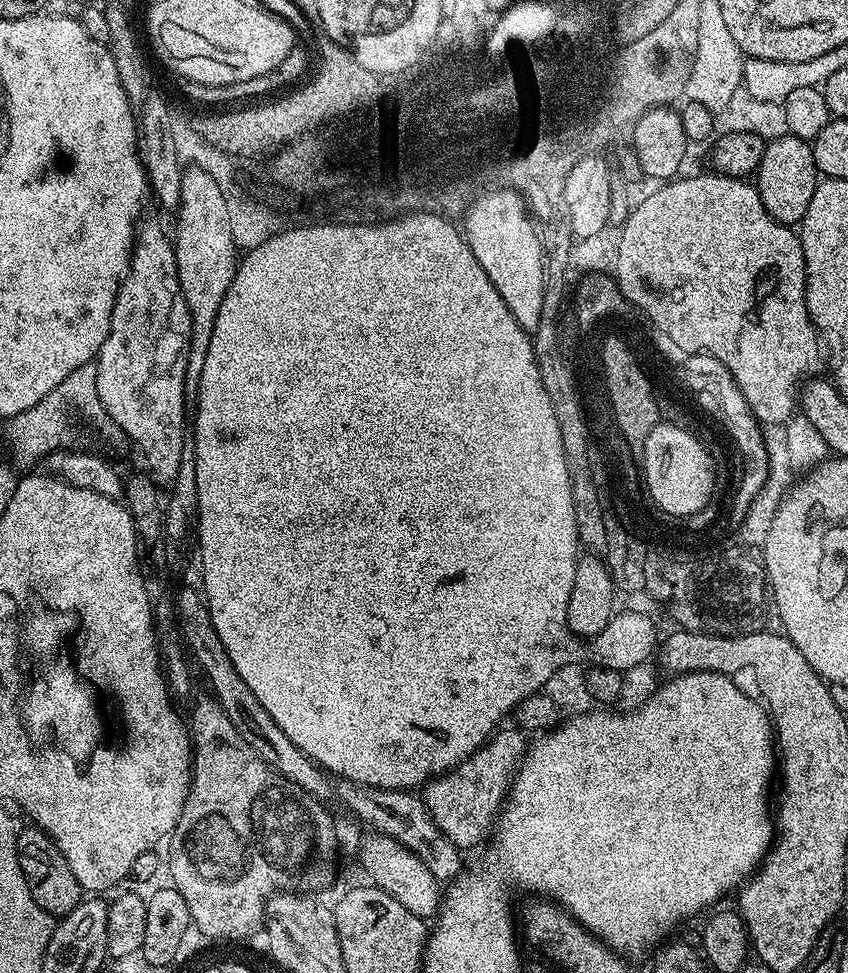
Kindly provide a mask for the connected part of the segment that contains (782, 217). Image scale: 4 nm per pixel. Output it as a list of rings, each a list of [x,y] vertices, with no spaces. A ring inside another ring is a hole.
[[[786,135],[765,143],[762,162],[756,167],[754,183],[762,198],[762,206],[780,224],[799,225],[806,214],[806,206],[810,206],[810,198],[814,198],[814,190],[818,183],[818,173],[811,143],[794,135]]]

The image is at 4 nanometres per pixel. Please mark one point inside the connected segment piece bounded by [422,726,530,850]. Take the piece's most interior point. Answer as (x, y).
(465, 802)

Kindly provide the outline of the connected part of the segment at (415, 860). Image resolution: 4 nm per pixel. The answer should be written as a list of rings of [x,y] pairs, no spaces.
[[[372,832],[360,846],[360,862],[375,887],[397,898],[402,906],[420,919],[435,917],[442,899],[441,883],[430,873],[426,864],[408,848],[394,842],[389,836]]]

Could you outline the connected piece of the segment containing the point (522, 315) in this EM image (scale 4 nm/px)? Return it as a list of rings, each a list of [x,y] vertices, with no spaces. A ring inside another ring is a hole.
[[[500,186],[496,190],[497,192],[488,192],[485,196],[478,197],[476,201],[471,201],[472,209],[469,210],[464,224],[462,223],[462,235],[470,246],[474,258],[478,258],[478,266],[482,266],[482,270],[486,270],[486,278],[490,278],[490,282],[494,282],[494,290],[498,290],[498,294],[502,294],[502,302],[506,302],[510,314],[514,314],[518,326],[522,326],[524,332],[535,334],[541,331],[540,324],[545,318],[542,310],[545,294],[542,236],[530,215],[525,198],[508,187]]]

